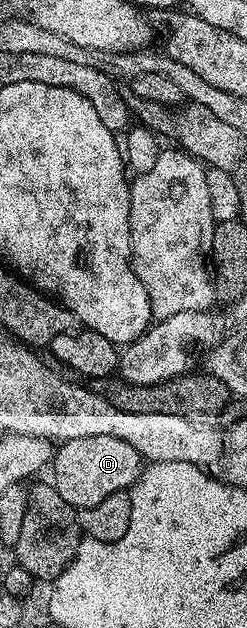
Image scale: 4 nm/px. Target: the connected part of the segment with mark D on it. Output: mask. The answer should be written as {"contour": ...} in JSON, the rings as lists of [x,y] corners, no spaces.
{"contour":[[[92,435],[80,439],[68,439],[54,450],[52,484],[60,491],[60,499],[73,509],[96,507],[108,499],[108,495],[127,492],[138,481],[144,468],[144,459],[136,447],[124,443],[124,439],[115,439],[112,435]]]}

